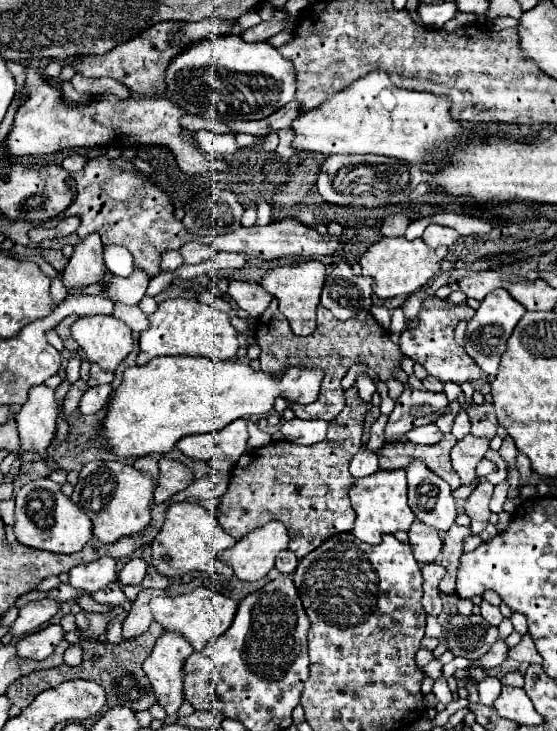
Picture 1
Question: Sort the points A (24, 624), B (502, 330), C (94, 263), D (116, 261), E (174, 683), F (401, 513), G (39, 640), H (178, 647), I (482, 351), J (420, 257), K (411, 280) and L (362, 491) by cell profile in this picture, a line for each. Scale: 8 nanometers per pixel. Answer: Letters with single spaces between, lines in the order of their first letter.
A
B I
C
D
E H
F L
G
J K

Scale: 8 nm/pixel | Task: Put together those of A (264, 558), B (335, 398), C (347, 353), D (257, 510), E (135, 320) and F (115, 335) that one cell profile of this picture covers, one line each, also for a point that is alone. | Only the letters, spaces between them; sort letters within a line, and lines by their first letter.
A
B C
D
E
F

